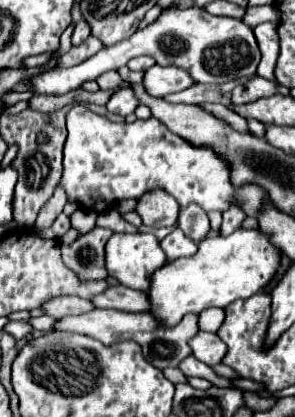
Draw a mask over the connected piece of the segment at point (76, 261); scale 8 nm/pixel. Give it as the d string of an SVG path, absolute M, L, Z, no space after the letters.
M95 226L91 232L79 236L73 244L61 246L63 262L79 274L83 280L103 280L107 278L103 248L113 232L109 228Z

